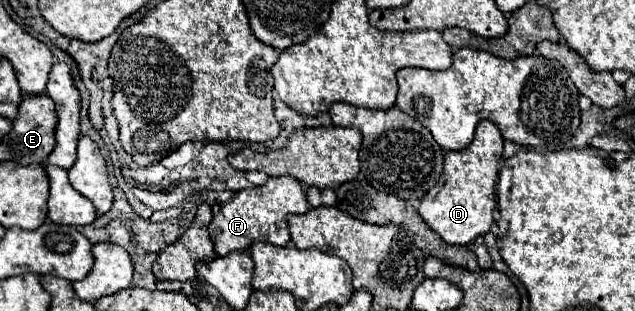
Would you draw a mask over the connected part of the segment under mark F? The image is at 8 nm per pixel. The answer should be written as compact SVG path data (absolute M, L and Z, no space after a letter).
M292 176L270 178L264 186L240 190L230 202L226 202L220 212L208 224L210 238L214 242L216 254L226 256L234 250L248 250L254 240L270 242L276 246L286 246L290 242L290 232L286 226L286 216L306 212L310 206L306 202L306 192L302 184Z

